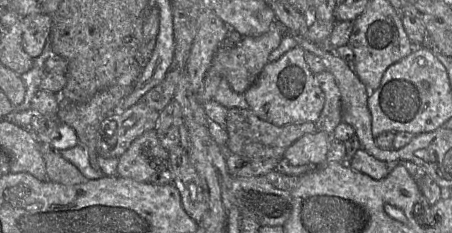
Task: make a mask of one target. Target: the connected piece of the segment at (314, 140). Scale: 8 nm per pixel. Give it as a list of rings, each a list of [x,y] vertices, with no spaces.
[[[323,131],[306,134],[286,150],[283,158],[293,166],[325,165],[332,135]]]

